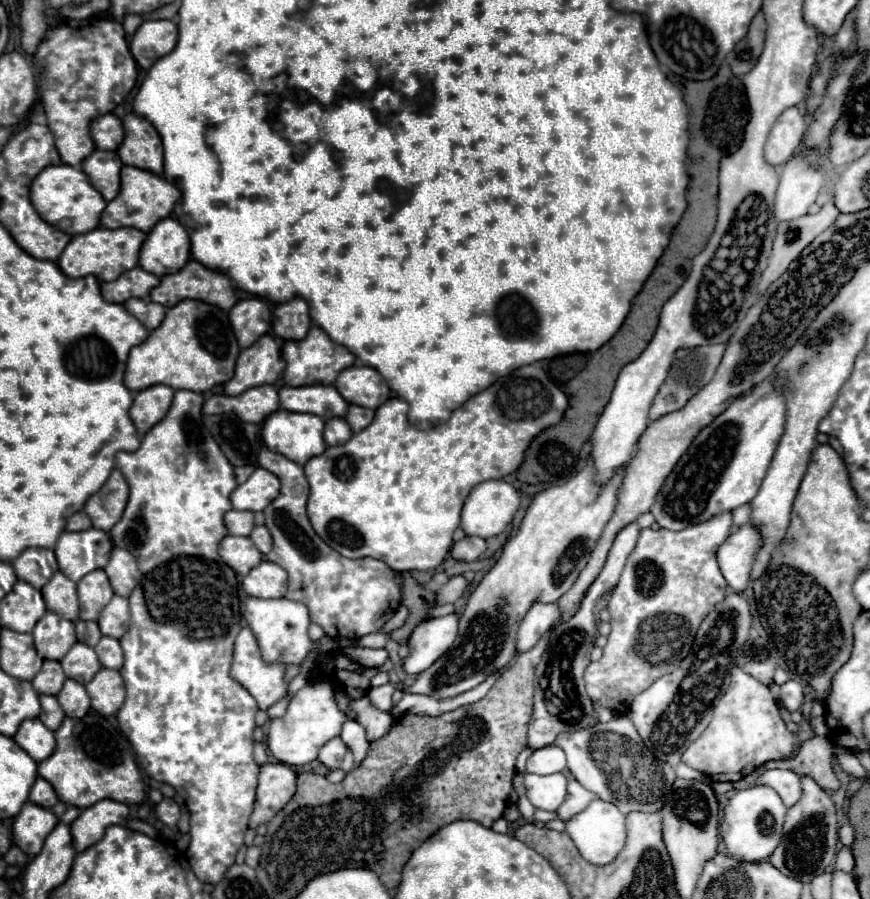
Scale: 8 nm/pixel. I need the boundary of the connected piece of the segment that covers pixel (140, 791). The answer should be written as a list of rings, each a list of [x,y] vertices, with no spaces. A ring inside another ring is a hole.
[[[64,718],[62,726],[54,732],[54,736],[56,750],[50,758],[38,764],[38,774],[54,786],[58,798],[64,804],[88,808],[104,798],[110,798],[132,806],[144,800],[144,780],[134,762],[130,742],[120,732],[120,728],[110,724],[108,718]]]

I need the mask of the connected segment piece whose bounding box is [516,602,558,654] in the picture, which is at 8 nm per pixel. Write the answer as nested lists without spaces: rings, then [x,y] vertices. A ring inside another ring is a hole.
[[[536,602],[520,622],[518,634],[516,634],[516,652],[528,652],[536,646],[540,636],[552,628],[552,624],[558,620],[558,604],[540,604]]]

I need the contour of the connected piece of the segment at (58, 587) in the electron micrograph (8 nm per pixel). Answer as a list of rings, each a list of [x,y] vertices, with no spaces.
[[[54,572],[54,576],[42,588],[42,596],[50,612],[56,612],[58,616],[64,616],[66,620],[72,620],[72,622],[78,618],[76,582],[72,582],[62,572]]]

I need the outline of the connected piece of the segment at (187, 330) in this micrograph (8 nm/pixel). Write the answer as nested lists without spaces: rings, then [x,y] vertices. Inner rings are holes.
[[[182,300],[168,310],[164,322],[150,332],[146,342],[130,350],[124,384],[132,392],[140,392],[152,384],[168,384],[174,390],[184,388],[204,394],[234,376],[238,354],[240,346],[224,310],[198,300]]]

